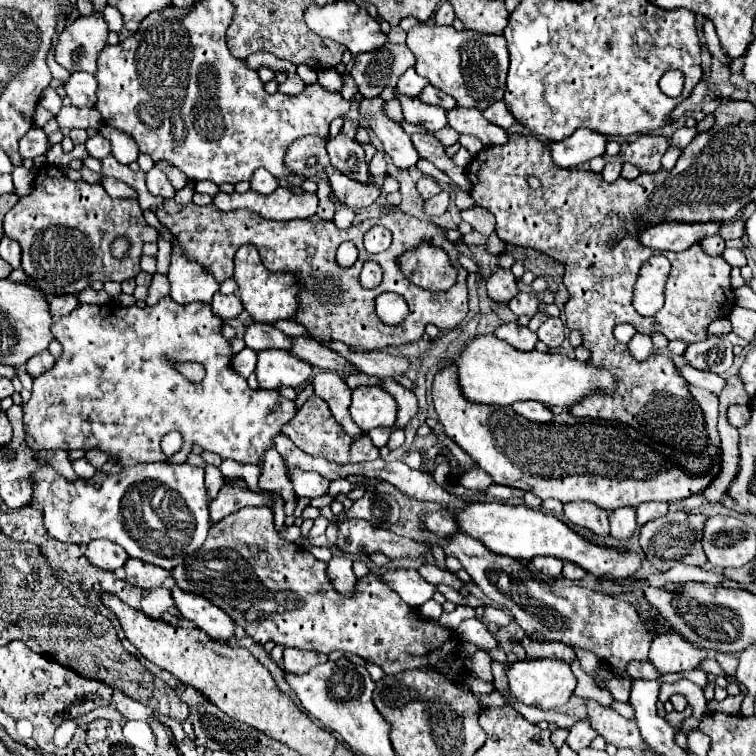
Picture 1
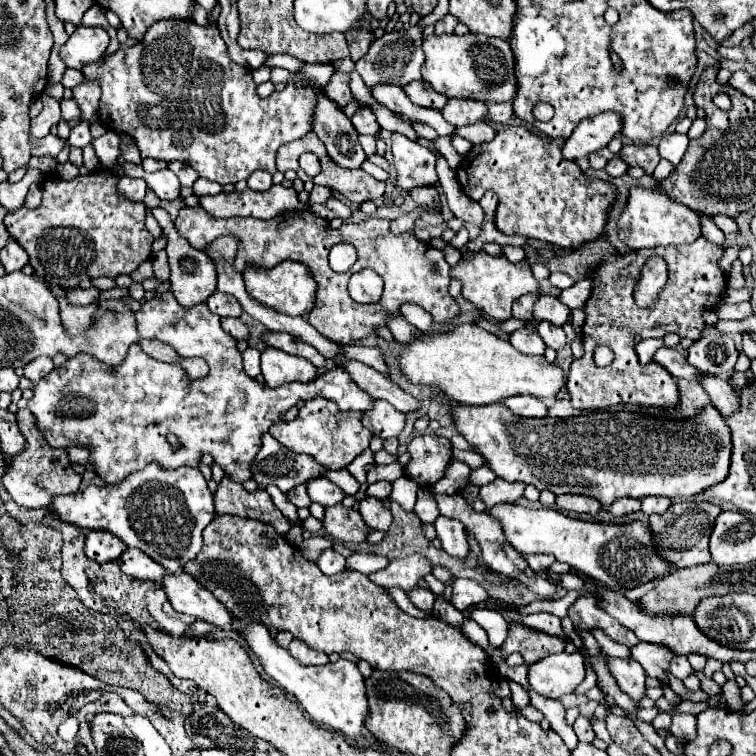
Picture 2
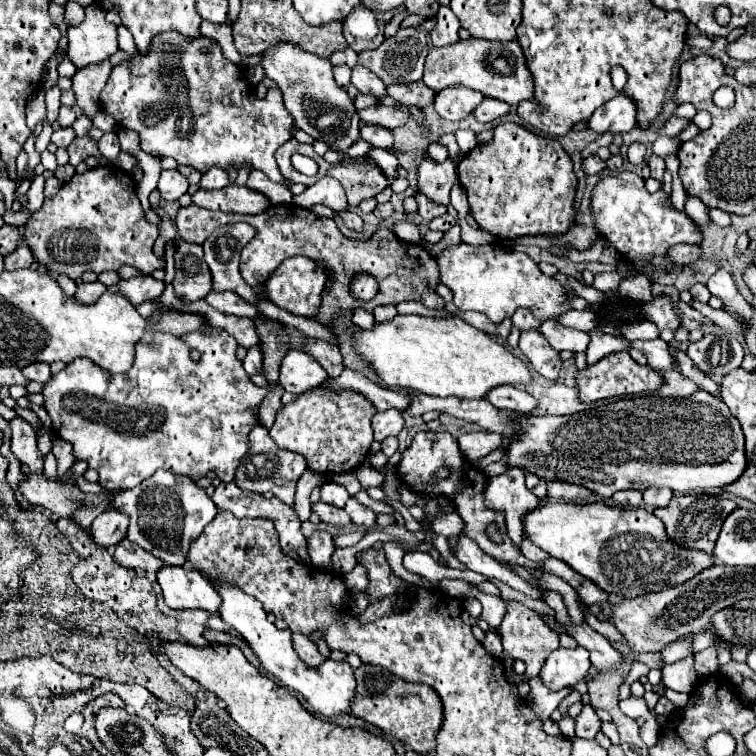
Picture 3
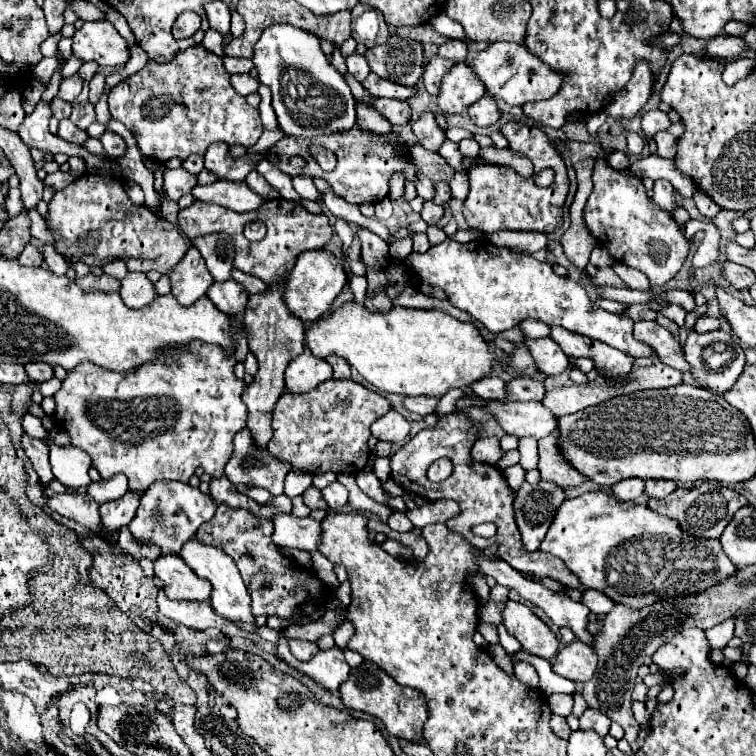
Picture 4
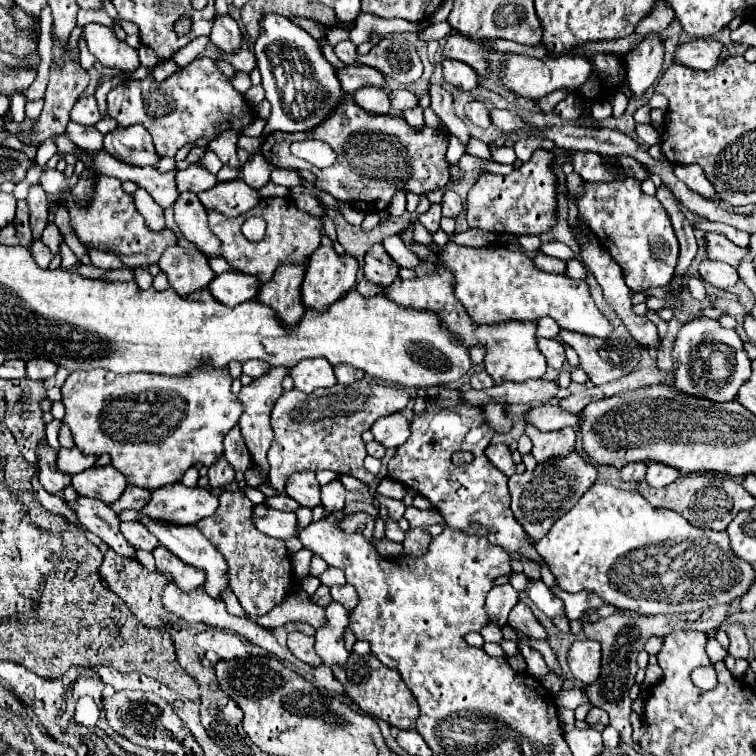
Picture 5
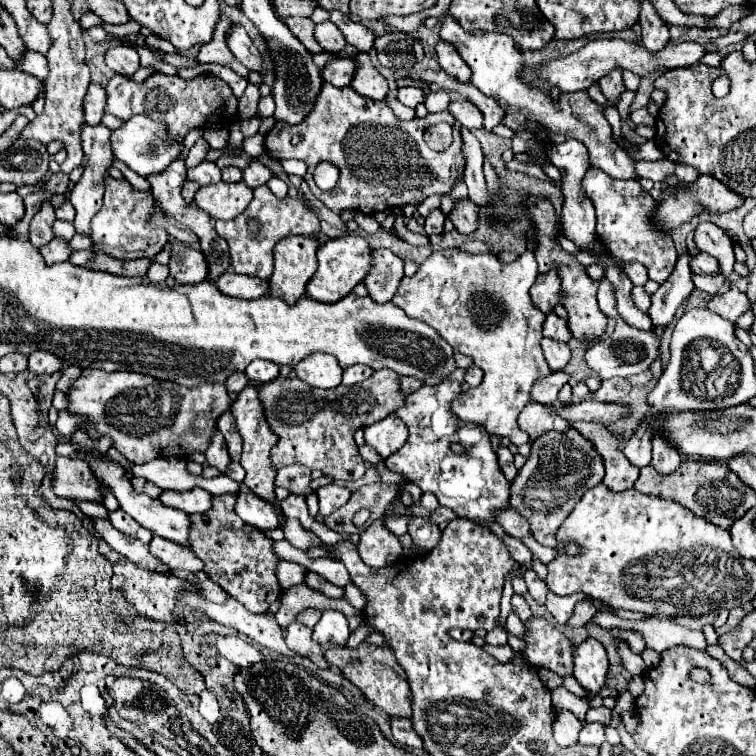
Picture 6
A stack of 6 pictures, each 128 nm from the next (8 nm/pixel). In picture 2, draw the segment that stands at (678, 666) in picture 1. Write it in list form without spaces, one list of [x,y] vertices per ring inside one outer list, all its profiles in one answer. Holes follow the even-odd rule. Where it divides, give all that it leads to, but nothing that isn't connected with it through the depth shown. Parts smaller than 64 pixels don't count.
[[[640,642],[630,650],[632,658],[636,662],[642,664],[642,668],[646,670],[646,674],[650,678],[658,678],[664,682],[663,696],[669,700],[674,706],[677,703],[677,695],[670,687],[668,680],[668,672],[670,672],[670,662],[676,656],[670,648],[664,648],[662,644],[648,644],[648,642]]]

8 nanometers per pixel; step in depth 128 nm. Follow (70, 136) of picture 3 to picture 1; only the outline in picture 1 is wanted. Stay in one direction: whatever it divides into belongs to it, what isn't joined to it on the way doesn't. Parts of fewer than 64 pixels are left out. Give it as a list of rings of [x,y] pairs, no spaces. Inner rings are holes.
[[[32,126],[20,140],[20,156],[24,156],[24,158],[42,156],[42,154],[46,154],[46,150],[48,150],[46,134],[38,126]]]

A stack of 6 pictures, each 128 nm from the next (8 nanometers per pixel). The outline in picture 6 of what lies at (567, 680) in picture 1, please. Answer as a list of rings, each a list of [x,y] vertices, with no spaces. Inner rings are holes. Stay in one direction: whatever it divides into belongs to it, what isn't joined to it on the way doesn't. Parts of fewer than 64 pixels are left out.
[[[586,638],[574,650],[574,678],[580,682],[582,688],[596,694],[604,686],[606,672],[608,658],[604,646],[594,638]]]

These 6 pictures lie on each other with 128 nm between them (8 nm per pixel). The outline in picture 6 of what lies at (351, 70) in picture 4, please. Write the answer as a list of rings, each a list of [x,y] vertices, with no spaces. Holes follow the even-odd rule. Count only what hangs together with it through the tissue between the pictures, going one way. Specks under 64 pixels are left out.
[[[332,22],[316,24],[314,36],[320,42],[320,46],[324,50],[328,50],[328,52],[340,52],[340,50],[344,50],[348,46],[348,42],[344,42],[344,34]]]

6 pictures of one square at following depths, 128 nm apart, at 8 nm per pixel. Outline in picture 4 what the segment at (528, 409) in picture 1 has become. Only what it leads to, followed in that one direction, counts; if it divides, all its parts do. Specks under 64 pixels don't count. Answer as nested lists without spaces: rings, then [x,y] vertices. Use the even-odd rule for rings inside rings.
[[[488,376],[488,378],[482,378],[480,382],[476,382],[476,384],[472,386],[472,390],[474,390],[480,398],[504,402],[504,400],[506,400],[506,392],[508,392],[508,384],[506,384],[502,378]]]

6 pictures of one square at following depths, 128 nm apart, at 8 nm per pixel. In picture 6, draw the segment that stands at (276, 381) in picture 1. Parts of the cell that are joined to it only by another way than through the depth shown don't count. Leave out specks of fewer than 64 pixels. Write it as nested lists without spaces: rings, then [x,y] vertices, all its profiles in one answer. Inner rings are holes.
[[[310,354],[294,366],[298,378],[312,388],[336,388],[342,380],[342,368],[330,354]]]

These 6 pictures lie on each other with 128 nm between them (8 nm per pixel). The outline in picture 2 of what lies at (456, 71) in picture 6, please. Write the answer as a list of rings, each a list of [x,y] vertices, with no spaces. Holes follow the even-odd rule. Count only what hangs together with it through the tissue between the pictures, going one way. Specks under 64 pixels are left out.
[[[450,98],[442,110],[444,118],[454,126],[468,126],[476,122],[486,122],[486,104],[478,100],[458,100]]]

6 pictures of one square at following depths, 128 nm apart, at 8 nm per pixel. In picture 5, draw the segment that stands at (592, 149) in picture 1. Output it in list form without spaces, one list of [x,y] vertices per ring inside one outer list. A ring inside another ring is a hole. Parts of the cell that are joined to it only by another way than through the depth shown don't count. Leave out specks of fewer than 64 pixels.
[[[648,34],[646,40],[636,46],[630,54],[626,54],[624,64],[628,72],[628,86],[632,98],[642,98],[646,90],[654,84],[662,70],[664,60],[664,44],[658,34]]]

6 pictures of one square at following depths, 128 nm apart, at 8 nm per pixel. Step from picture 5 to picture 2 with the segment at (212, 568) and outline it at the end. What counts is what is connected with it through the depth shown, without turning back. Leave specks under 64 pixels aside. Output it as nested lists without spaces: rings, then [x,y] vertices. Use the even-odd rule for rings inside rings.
[[[238,622],[240,626],[240,634],[248,640],[250,648],[254,650],[254,654],[260,658],[264,670],[268,676],[272,676],[288,694],[296,696],[296,700],[302,704],[302,708],[310,714],[310,718],[322,726],[322,728],[332,728],[340,734],[344,734],[346,738],[358,742],[362,738],[362,726],[366,724],[368,720],[368,700],[366,700],[366,684],[364,684],[364,676],[360,674],[358,666],[354,662],[348,662],[348,660],[338,660],[338,662],[328,662],[326,666],[302,666],[298,664],[294,658],[290,658],[290,654],[286,656],[286,650],[280,648],[276,644],[276,640],[270,638],[270,632],[262,626],[262,624],[242,624]]]

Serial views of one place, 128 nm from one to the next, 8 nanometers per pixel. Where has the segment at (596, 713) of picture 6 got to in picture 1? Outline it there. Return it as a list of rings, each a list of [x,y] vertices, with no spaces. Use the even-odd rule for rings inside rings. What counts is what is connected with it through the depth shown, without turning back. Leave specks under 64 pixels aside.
[[[580,720],[576,722],[570,730],[568,730],[568,738],[566,738],[566,744],[578,752],[582,748],[588,748],[590,742],[596,738],[596,732],[590,728],[590,724],[586,720]]]

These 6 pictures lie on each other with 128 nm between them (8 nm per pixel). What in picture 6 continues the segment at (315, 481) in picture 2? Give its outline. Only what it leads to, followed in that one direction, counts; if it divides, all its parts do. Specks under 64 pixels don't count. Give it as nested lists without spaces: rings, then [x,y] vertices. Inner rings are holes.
[[[328,484],[328,486],[320,486],[316,490],[318,502],[320,502],[320,520],[324,520],[324,516],[328,516],[330,512],[336,512],[336,508],[342,508],[348,498],[350,498],[350,490],[338,484]]]

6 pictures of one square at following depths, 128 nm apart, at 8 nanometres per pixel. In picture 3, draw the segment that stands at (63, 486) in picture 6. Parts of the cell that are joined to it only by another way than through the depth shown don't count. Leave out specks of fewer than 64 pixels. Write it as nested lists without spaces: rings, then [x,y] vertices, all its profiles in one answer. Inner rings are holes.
[[[12,418],[10,420],[10,430],[12,430],[12,454],[30,468],[30,472],[40,472],[42,462],[40,462],[40,452],[36,448],[36,432],[32,426],[22,420],[22,418]]]

